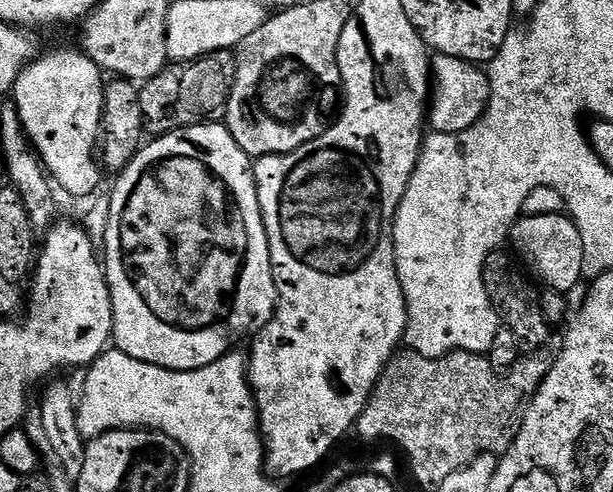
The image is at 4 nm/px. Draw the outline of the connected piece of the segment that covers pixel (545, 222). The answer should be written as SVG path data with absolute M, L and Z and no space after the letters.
M566 214L529 217L523 215L511 227L510 246L515 246L514 254L527 262L526 270L536 275L544 288L571 293L585 275L585 252L583 238L577 225Z

